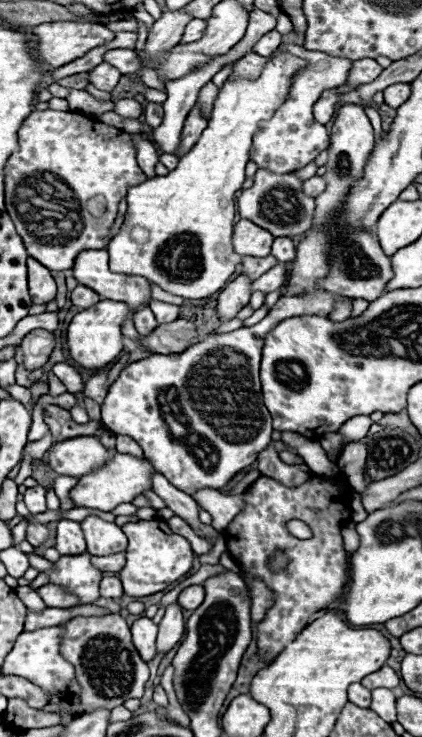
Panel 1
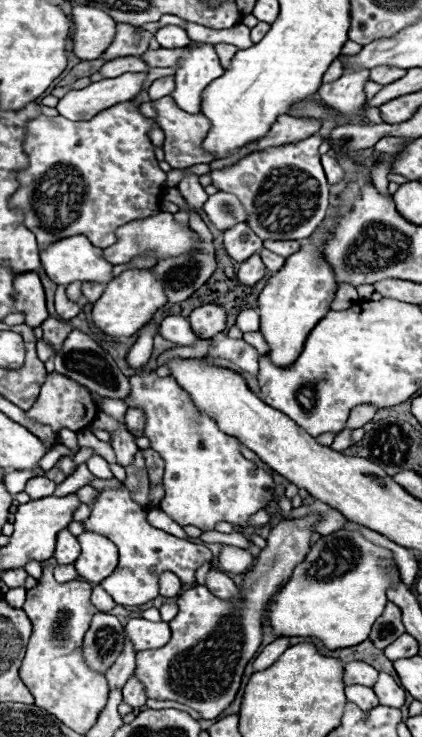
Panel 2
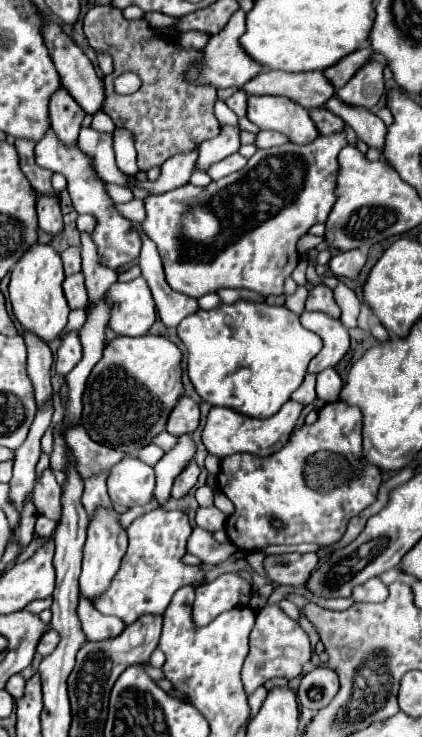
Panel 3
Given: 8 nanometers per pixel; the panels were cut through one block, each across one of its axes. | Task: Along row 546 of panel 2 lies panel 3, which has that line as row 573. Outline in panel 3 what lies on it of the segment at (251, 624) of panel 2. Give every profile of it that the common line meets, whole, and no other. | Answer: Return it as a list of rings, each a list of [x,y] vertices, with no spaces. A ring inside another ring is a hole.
[[[282,554],[282,556],[266,556],[264,558],[264,572],[266,578],[276,584],[286,586],[302,586],[312,570],[318,564],[318,556],[308,554]]]

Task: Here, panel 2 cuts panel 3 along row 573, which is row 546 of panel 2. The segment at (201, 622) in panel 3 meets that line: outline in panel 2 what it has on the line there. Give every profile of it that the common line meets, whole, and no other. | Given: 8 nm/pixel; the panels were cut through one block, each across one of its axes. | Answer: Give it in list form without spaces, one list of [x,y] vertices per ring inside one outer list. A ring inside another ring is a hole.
[[[225,545],[224,550],[218,556],[218,562],[212,566],[222,570],[222,572],[232,572],[232,574],[244,574],[254,563],[255,557],[246,552],[245,549],[236,548],[233,545]]]

